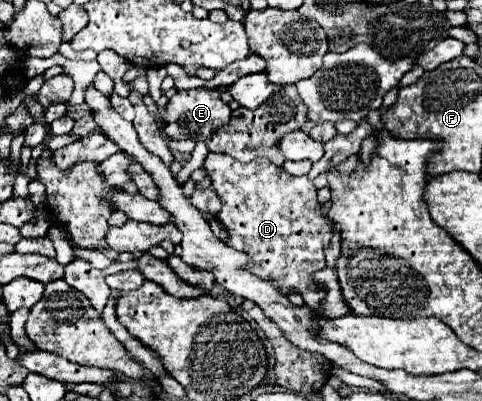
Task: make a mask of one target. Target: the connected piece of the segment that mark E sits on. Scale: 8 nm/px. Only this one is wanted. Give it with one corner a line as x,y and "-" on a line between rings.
198,87
188,91
178,91
166,105
166,111
162,115
162,131
172,141
192,139
192,141
206,141
218,127
226,125
230,121
230,107
220,99
218,89

